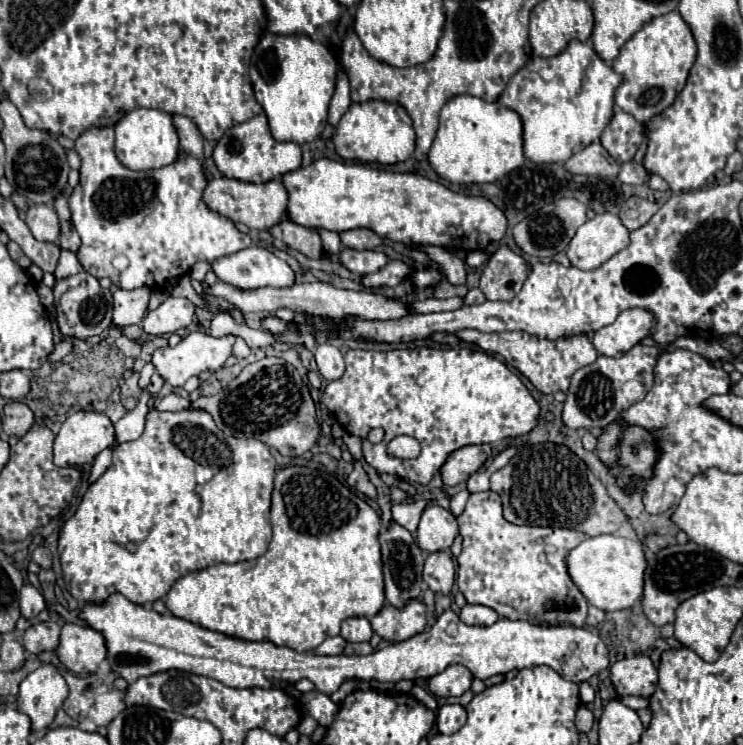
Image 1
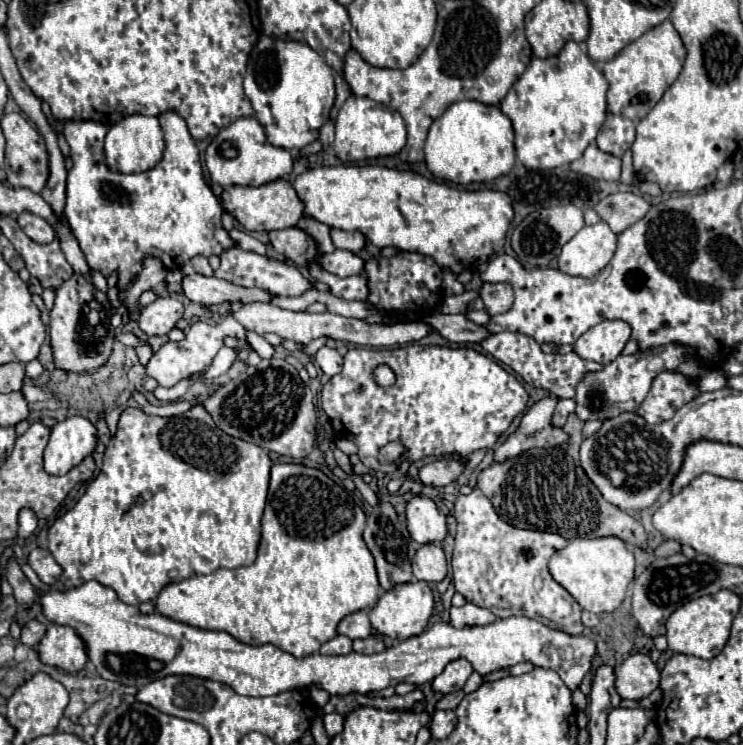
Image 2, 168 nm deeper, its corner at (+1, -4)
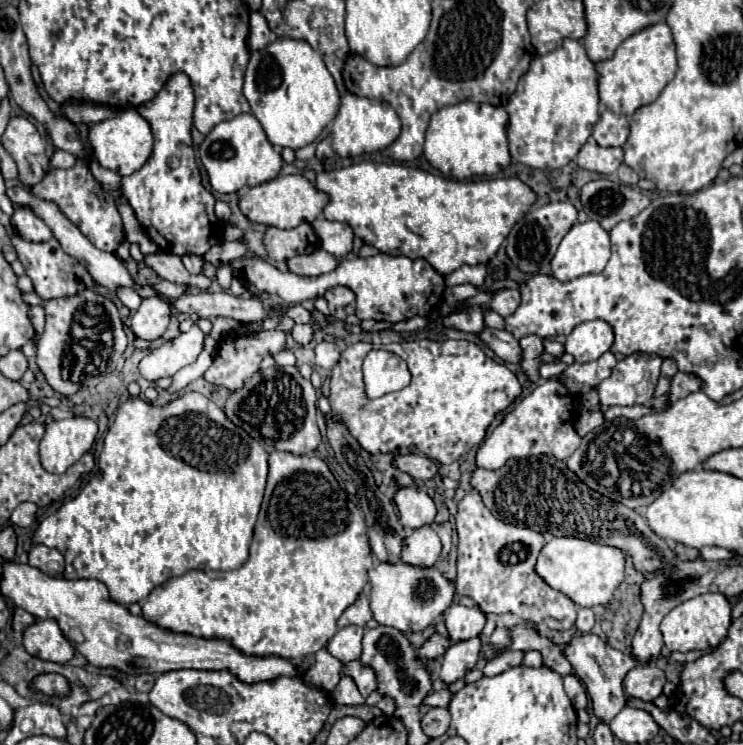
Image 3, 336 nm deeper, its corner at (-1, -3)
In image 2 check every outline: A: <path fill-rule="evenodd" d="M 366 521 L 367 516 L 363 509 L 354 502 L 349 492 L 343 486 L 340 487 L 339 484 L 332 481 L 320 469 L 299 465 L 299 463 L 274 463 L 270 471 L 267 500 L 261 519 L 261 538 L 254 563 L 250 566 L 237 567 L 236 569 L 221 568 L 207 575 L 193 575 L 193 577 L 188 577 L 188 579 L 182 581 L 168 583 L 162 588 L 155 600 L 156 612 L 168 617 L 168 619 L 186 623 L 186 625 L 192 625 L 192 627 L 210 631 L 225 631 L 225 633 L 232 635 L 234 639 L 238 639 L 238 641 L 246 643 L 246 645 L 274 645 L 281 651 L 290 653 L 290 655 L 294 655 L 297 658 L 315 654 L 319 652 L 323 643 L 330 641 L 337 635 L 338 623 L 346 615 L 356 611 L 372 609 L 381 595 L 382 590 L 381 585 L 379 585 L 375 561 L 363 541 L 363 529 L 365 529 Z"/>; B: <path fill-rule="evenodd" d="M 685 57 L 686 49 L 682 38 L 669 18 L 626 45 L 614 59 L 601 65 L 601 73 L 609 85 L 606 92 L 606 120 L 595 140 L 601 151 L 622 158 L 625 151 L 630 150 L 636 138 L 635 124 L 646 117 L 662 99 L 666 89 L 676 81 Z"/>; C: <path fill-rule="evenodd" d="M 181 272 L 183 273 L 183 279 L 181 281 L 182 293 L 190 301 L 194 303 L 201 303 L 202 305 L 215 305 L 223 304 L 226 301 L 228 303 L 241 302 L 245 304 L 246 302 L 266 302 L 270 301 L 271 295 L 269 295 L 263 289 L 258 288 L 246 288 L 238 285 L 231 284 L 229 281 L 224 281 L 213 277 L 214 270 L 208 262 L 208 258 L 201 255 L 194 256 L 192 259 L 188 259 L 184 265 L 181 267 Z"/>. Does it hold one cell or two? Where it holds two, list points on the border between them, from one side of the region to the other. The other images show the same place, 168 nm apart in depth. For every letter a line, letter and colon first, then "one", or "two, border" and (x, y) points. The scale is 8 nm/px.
A: one
B: two, border (607, 112), (625, 116), (634, 124)
C: two, border (183, 276), (190, 273), (212, 276)

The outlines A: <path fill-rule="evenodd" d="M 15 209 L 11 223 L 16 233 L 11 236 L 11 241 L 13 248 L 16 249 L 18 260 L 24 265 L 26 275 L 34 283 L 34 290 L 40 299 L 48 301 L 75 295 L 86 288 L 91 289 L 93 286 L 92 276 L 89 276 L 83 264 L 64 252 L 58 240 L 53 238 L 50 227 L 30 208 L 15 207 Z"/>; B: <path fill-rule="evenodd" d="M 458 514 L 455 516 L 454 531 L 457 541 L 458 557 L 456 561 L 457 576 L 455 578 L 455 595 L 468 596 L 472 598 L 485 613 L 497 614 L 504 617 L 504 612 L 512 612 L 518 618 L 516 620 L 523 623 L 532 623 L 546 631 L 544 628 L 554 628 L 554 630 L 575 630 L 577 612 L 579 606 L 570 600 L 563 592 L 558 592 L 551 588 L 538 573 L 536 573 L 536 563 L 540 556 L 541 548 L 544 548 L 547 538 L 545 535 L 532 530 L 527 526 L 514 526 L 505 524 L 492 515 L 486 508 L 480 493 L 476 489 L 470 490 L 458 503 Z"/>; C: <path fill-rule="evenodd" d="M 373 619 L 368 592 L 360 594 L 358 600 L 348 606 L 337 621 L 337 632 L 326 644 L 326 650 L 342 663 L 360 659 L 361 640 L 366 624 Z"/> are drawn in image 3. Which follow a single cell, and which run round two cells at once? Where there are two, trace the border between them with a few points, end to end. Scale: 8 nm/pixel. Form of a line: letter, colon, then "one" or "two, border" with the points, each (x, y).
A: two, border (16, 233), (24, 239), (37, 242), (52, 238)
B: one
C: two, border (365, 628), (351, 624), (337, 629)

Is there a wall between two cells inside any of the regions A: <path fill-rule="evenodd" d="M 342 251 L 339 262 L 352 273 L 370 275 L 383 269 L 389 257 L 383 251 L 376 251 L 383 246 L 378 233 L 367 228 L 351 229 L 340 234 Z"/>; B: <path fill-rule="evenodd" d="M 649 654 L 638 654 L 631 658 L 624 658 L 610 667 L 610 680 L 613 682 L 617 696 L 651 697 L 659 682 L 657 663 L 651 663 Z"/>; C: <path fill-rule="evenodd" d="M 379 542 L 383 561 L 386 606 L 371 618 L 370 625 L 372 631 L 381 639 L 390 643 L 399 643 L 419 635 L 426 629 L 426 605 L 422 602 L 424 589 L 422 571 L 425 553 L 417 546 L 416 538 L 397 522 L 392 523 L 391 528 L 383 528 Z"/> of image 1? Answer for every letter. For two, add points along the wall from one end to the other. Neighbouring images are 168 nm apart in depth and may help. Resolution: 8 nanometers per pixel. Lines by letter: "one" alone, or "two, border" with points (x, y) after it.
A: two, border (342, 248), (358, 250), (374, 250)
B: one
C: two, border (421, 600), (412, 599), (400, 608), (393, 607), (389, 603), (386, 604)

